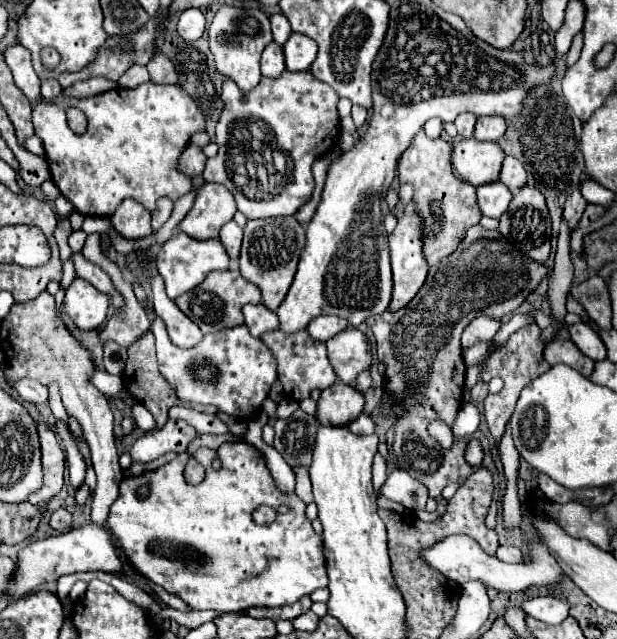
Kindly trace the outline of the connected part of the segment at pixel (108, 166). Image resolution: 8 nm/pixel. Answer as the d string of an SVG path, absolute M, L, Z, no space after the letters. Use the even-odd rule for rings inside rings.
M147 81L135 89L117 87L89 99L63 99L59 95L55 105L45 105L41 101L33 109L33 125L35 135L43 141L51 179L55 181L59 191L73 203L79 213L109 217L127 197L139 201L145 209L153 211L159 197L167 195L175 201L181 195L189 193L191 179L177 171L177 157L189 143L191 133L205 131L205 117L195 101L185 95L177 85L157 85L153 81ZM67 107L77 107L87 115L89 127L85 135L75 135L69 129L65 121Z

